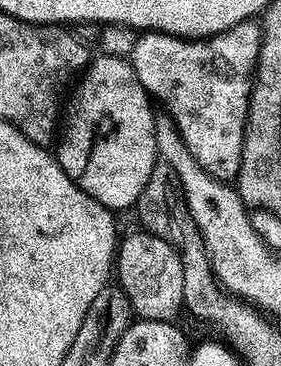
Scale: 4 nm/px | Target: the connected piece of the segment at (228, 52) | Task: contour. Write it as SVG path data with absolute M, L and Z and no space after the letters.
M254 20L232 24L232 28L223 34L214 34L210 38L177 38L175 34L146 32L139 37L128 59L134 66L140 84L144 84L146 93L151 99L157 100L160 106L162 101L161 109L174 121L192 156L215 178L234 180L238 177L250 103L250 85L254 83L254 69L258 63L261 43L262 27Z

